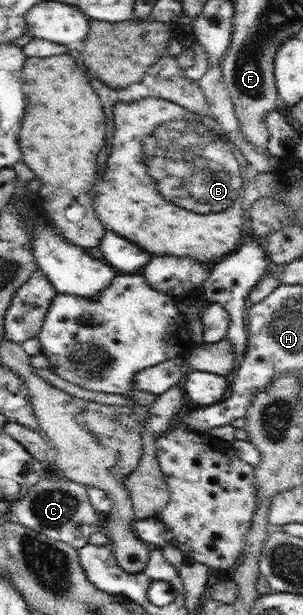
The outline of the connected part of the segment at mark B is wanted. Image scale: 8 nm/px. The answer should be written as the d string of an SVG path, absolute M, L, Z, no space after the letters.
M151 96L136 102L118 102L114 106L114 122L112 152L101 180L95 184L96 201L93 202L98 220L105 228L122 232L120 236L152 256L192 256L201 263L218 264L234 252L240 246L240 236L247 225L246 211L239 199L244 197L244 187L252 184L253 170L238 145L228 142L230 138L220 124L206 115L192 116L170 100Z

